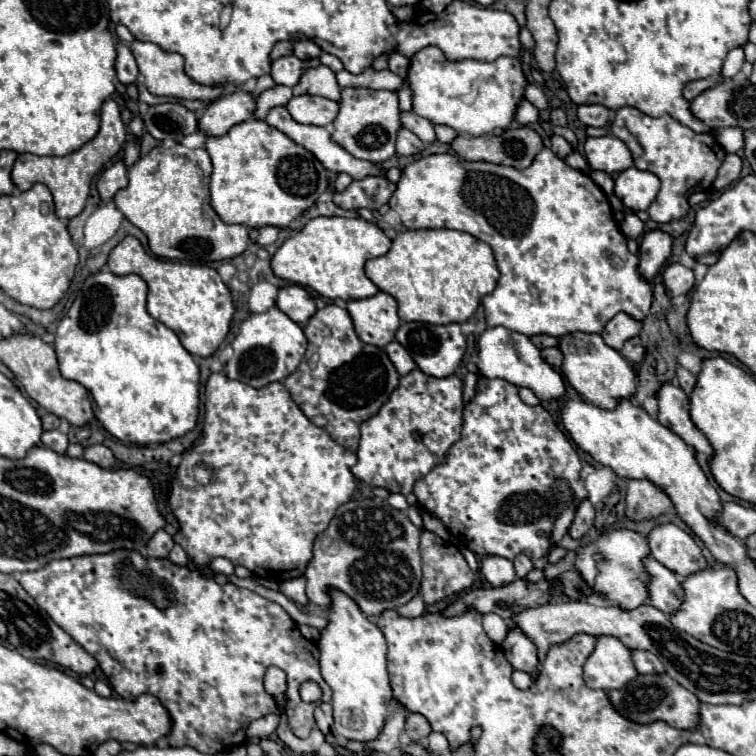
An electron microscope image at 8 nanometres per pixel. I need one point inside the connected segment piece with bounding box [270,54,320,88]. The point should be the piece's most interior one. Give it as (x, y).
(288, 70)

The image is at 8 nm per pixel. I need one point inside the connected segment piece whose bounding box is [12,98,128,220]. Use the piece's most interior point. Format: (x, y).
(69, 177)

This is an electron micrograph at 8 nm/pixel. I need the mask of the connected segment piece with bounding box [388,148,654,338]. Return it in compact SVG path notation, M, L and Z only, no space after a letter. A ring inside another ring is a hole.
M544 148L534 158L534 162L528 168L524 168L524 170L516 170L514 166L504 166L504 164L498 166L498 164L492 164L492 162L468 162L468 160L462 160L460 156L454 156L454 154L436 154L436 156L418 158L412 164L408 164L408 166L402 168L400 182L396 184L396 192L392 194L392 198L390 198L388 204L392 210L396 210L400 214L402 224L406 228L410 228L410 230L420 230L420 228L452 228L452 230L468 232L468 234L476 236L478 240L484 240L486 244L492 246L494 256L496 256L496 264L498 264L498 270L500 270L500 278L498 278L496 288L482 298L482 306L484 306L484 312L486 312L488 326L504 326L504 328L510 328L514 332L520 332L520 334L526 334L526 336L550 334L550 336L562 338L564 334L572 334L572 332L602 332L604 326L606 326L606 322L610 318L614 318L618 312L628 312L636 320L644 320L644 316L650 310L650 304L652 304L652 298L654 298L652 296L652 284L640 274L640 270L638 270L638 264L640 264L638 256L634 256L634 254L628 252L626 238L622 236L622 232L620 232L620 228L616 224L614 212L606 194L590 180L590 176L586 176L580 170L570 168L562 158L556 158L556 154L552 154L550 148ZM606 252L618 256L624 264L622 266L614 266L604 256Z

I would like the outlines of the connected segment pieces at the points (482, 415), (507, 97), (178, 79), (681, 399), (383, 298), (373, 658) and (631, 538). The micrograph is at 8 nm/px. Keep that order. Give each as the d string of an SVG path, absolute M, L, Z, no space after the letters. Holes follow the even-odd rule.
M480 376L476 396L464 410L462 438L448 450L442 464L434 466L414 484L414 494L418 504L432 516L440 518L444 526L476 556L496 555L513 561L518 554L526 554L534 560L546 556L552 544L560 542L573 521L573 504L575 511L578 503L587 497L580 470L582 462L572 440L558 428L548 410L540 404L524 404L518 396L518 388L502 378ZM574 487L577 489L573 492L572 503L564 505L564 494L572 494Z
M436 46L422 48L412 56L408 78L414 92L414 112L418 116L436 124L446 124L468 136L482 136L494 128L508 128L528 86L518 58L500 56L494 62L448 62Z
M132 42L130 50L138 62L138 68L144 76L144 84L148 86L148 90L152 94L158 96L174 96L180 100L202 100L202 102L210 102L216 100L224 94L226 86L200 86L198 82L192 82L192 78L188 78L188 74L184 74L184 58L180 58L180 54L166 54L164 50L160 50L156 44L150 42Z
M664 382L658 390L658 422L666 428L670 428L674 434L678 434L688 446L694 450L700 450L704 454L712 454L712 446L706 440L706 436L694 426L690 420L690 400L680 390L680 386L674 386L672 382Z
M378 292L372 298L348 300L348 312L354 320L356 334L362 342L384 348L394 340L394 334L400 326L398 302L384 292Z
M330 588L328 624L320 632L320 670L326 684L332 688L334 724L332 732L348 740L370 742L380 734L388 704L392 700L392 688L386 672L386 650L388 644L380 628L368 620L368 616L344 594L342 590Z
M614 530L602 534L594 544L578 548L578 560L576 560L576 570L586 578L590 586L596 590L604 592L612 602L618 602L622 608L632 610L638 608L640 604L646 604L648 592L646 592L646 574L642 566L642 558L648 556L648 542L644 536L632 532L632 530ZM600 552L604 560L598 564L594 562L594 554Z

